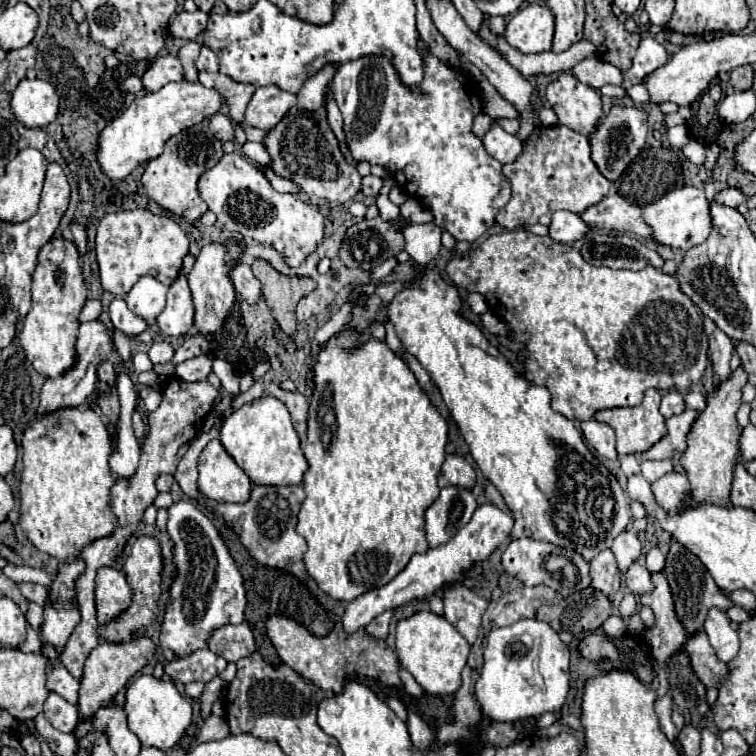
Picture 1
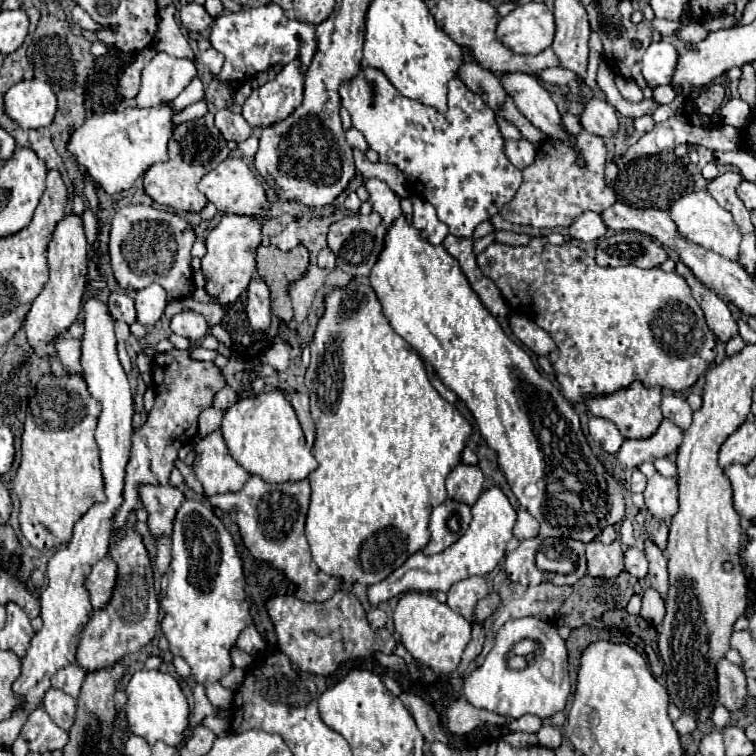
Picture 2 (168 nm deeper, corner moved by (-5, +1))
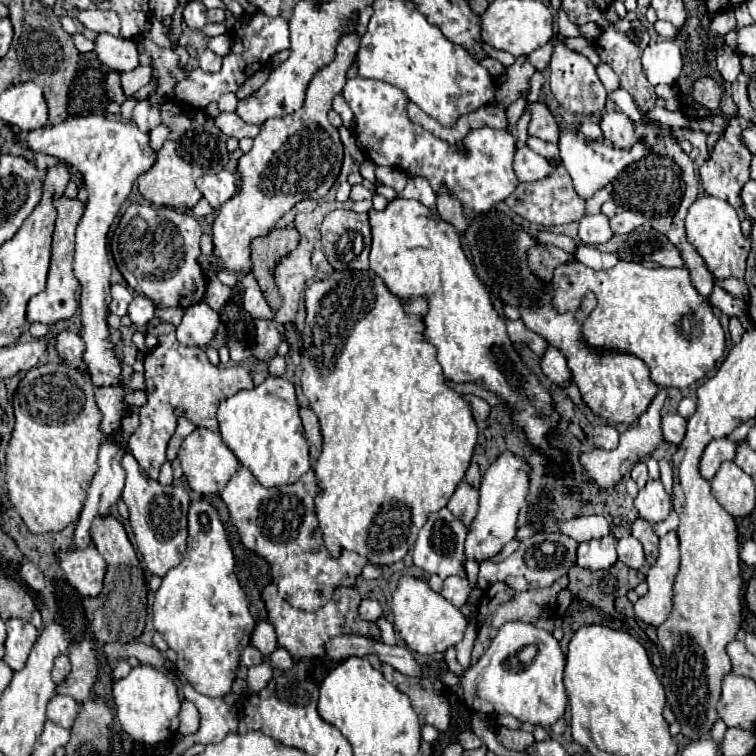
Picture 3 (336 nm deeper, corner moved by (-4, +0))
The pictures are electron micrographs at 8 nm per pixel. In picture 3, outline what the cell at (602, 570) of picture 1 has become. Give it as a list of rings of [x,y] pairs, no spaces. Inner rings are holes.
[[[612,534],[578,544],[578,566],[588,570],[608,570],[618,560],[616,544],[618,540]]]

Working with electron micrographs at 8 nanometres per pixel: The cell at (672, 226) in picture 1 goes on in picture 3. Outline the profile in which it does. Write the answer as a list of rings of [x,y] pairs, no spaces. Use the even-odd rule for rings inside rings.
[[[712,196],[696,198],[686,216],[686,236],[688,236],[688,242],[706,260],[706,264],[710,266],[716,278],[724,278],[730,274],[744,278],[746,258],[750,252],[750,238],[742,236],[738,214],[726,200],[712,198]]]

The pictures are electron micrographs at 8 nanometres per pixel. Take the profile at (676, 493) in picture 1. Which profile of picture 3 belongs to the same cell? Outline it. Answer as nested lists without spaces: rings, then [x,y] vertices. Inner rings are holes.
[[[648,480],[634,502],[640,518],[648,520],[650,524],[666,520],[672,510],[672,496],[664,490],[660,480]]]

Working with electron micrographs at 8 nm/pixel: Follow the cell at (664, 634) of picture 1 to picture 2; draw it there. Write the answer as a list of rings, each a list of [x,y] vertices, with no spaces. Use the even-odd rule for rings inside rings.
[[[645,541],[645,555],[649,561],[649,585],[655,587],[661,597],[665,597],[667,589],[669,589],[669,581],[667,581],[667,555],[651,541]]]

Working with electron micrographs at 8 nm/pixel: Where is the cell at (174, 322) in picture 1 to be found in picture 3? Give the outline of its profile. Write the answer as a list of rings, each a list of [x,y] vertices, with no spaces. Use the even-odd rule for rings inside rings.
[[[198,302],[186,308],[186,314],[176,328],[176,336],[184,346],[206,346],[216,334],[218,324],[218,314],[206,302]]]

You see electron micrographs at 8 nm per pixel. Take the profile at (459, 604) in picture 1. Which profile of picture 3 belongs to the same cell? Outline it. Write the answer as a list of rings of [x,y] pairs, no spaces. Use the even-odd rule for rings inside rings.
[[[448,576],[444,580],[444,588],[442,588],[442,596],[452,602],[456,608],[462,608],[468,598],[472,594],[472,586],[468,582],[468,578],[462,578],[462,576]]]

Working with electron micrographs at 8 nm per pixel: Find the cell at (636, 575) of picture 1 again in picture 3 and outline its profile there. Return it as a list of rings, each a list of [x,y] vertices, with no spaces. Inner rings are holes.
[[[624,536],[618,540],[618,558],[634,570],[640,570],[644,566],[644,550],[642,544],[634,536]]]

